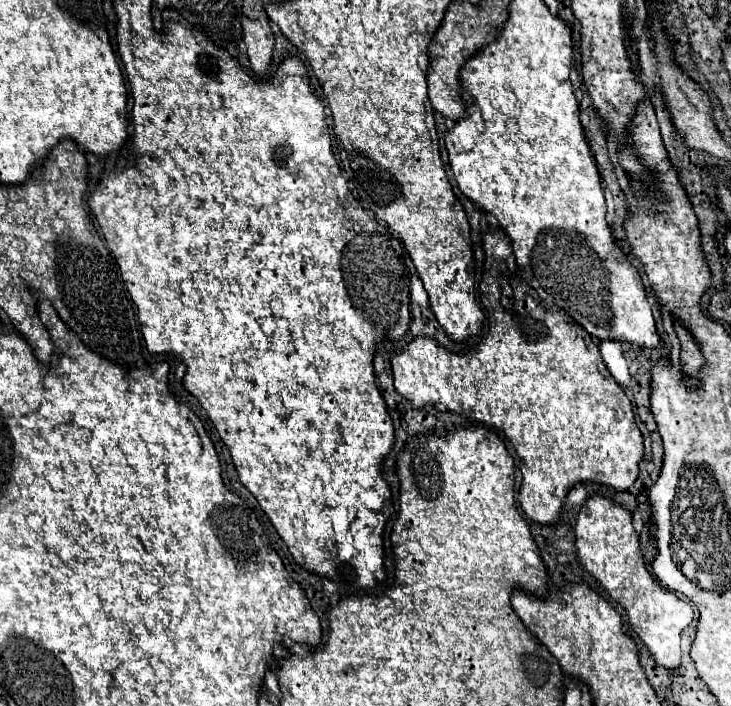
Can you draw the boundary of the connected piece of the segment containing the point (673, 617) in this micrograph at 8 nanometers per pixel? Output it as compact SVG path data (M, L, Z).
M591 496L577 516L575 536L579 562L607 590L611 600L625 608L633 632L649 648L655 666L677 670L681 666L681 632L693 622L693 608L687 600L665 590L647 572L639 548L639 536L631 524L631 514L603 496Z

